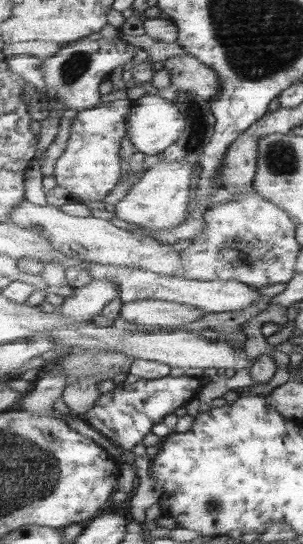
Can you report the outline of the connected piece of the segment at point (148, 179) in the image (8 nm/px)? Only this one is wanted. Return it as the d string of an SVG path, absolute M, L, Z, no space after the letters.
M160 163L149 168L129 193L115 205L115 214L129 224L136 224L150 230L170 230L178 228L186 219L190 202L190 184L192 184L192 163Z

